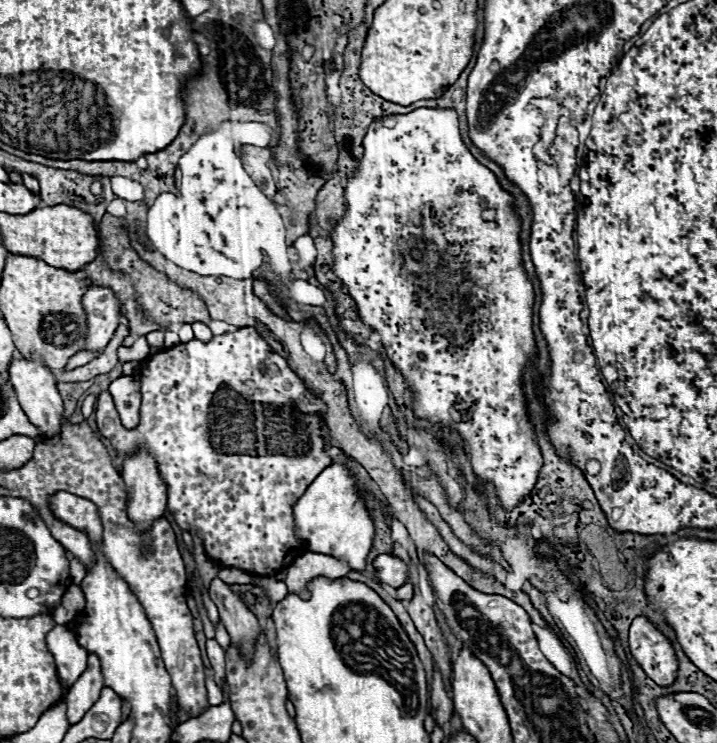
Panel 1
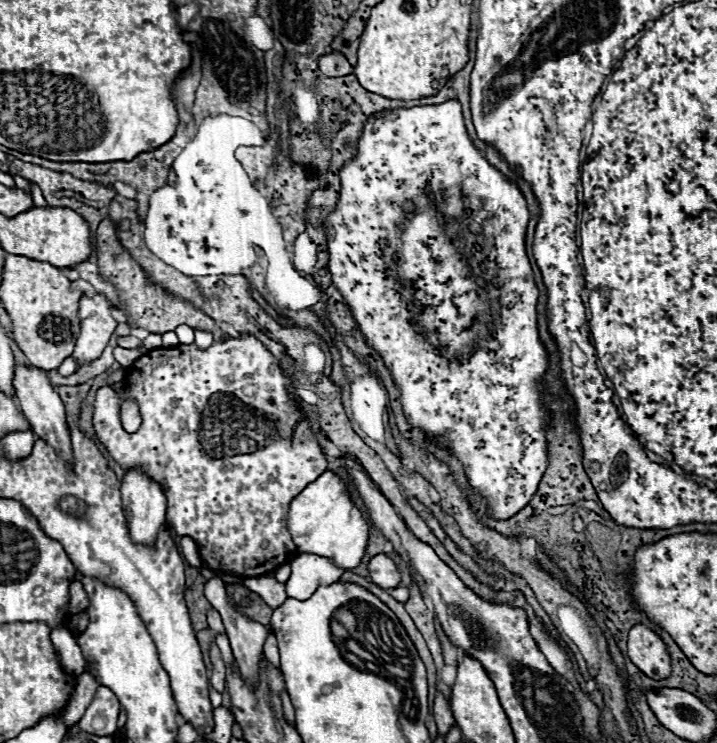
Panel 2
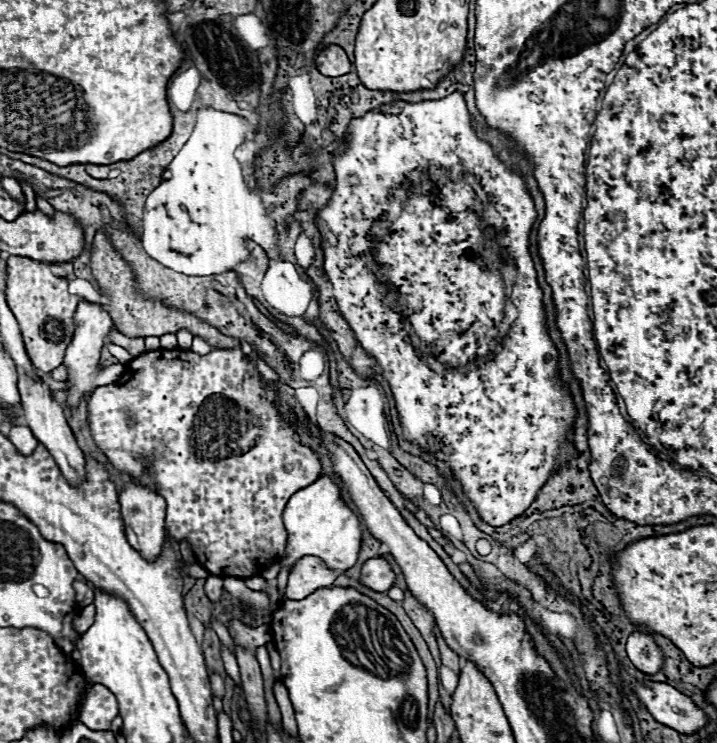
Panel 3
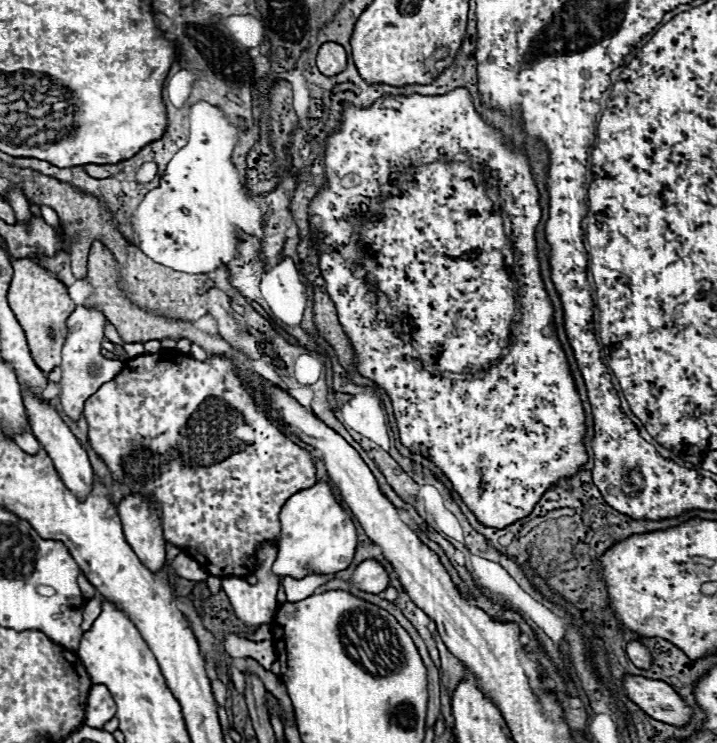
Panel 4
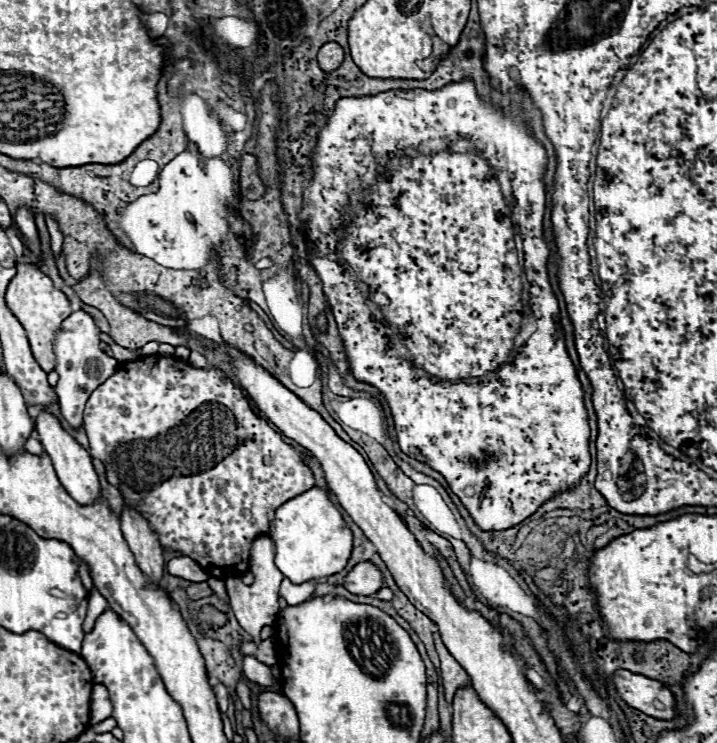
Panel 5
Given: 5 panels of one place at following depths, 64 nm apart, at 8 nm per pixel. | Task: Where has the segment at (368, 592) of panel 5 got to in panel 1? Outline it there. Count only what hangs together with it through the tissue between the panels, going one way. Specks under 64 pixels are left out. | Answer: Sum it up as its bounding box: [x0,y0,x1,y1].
[372,554,406,588]

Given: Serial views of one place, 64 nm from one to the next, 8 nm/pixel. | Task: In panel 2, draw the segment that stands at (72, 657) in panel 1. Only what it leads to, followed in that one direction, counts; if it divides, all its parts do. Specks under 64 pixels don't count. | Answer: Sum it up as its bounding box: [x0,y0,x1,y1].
[52,628,84,676]

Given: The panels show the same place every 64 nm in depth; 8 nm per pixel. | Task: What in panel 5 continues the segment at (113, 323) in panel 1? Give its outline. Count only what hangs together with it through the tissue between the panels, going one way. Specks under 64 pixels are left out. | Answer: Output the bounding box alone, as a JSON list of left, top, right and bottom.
[54,310,118,430]

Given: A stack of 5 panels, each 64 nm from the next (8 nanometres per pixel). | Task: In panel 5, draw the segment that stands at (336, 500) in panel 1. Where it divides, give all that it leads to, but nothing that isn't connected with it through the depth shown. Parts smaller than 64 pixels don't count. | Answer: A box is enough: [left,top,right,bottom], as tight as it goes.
[266,488,352,584]

